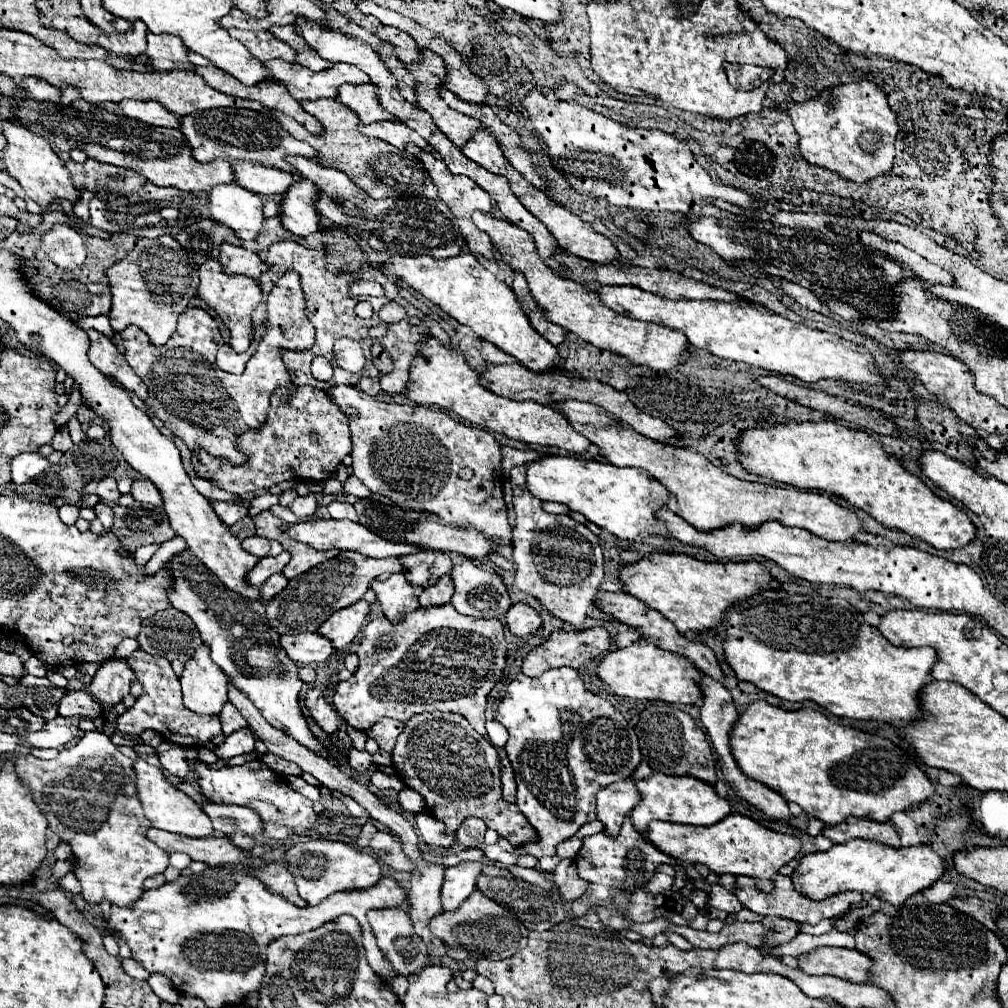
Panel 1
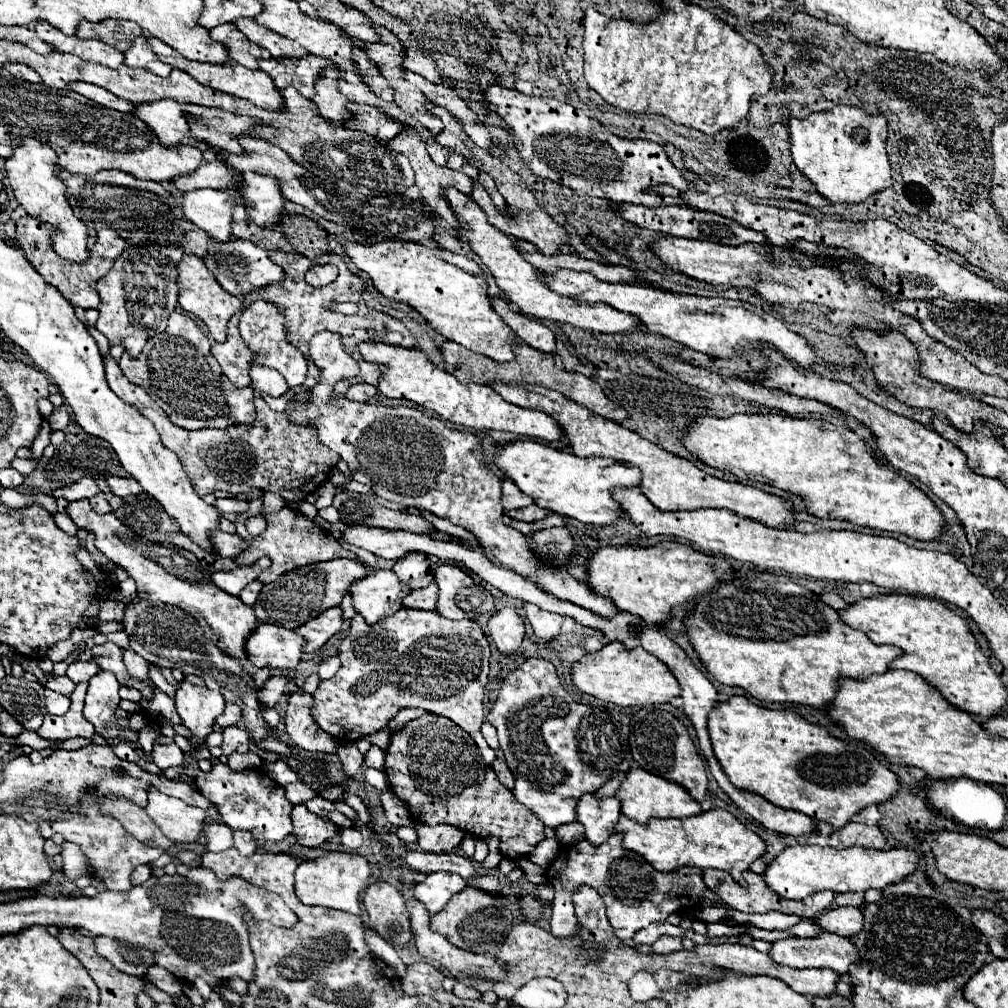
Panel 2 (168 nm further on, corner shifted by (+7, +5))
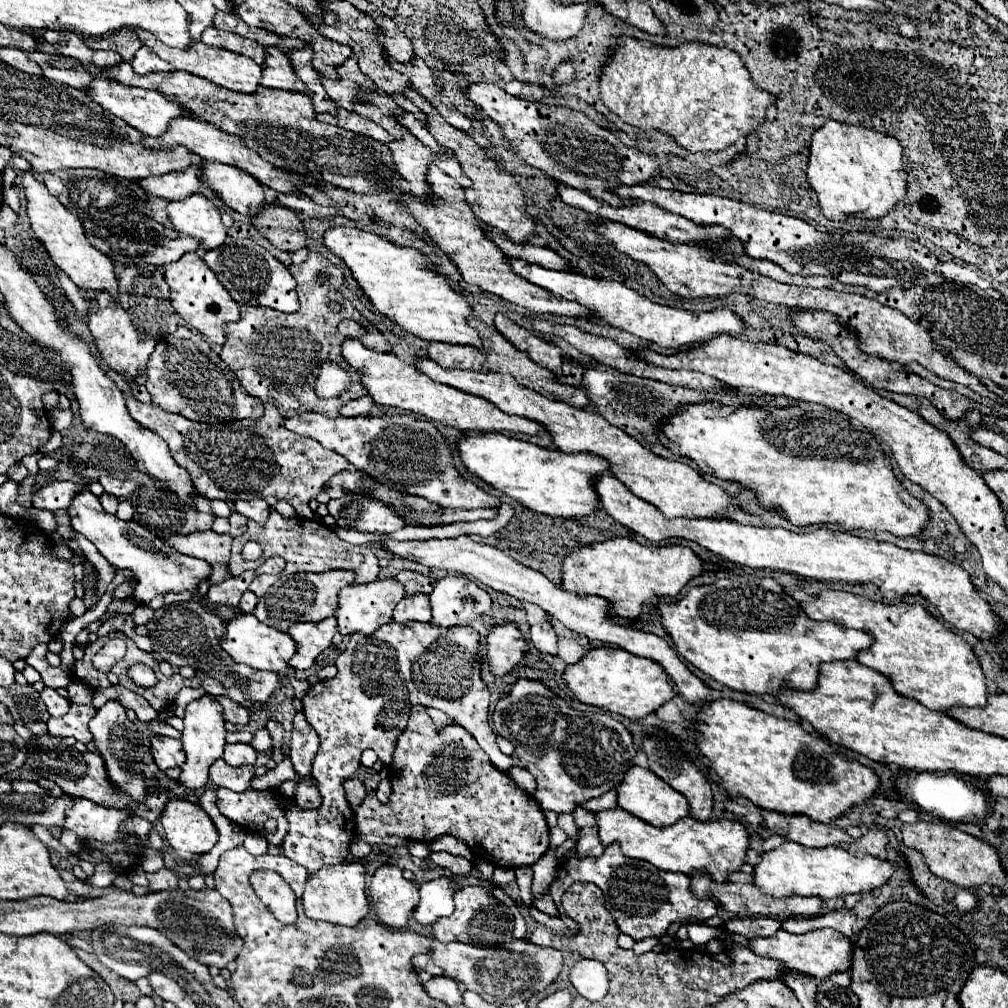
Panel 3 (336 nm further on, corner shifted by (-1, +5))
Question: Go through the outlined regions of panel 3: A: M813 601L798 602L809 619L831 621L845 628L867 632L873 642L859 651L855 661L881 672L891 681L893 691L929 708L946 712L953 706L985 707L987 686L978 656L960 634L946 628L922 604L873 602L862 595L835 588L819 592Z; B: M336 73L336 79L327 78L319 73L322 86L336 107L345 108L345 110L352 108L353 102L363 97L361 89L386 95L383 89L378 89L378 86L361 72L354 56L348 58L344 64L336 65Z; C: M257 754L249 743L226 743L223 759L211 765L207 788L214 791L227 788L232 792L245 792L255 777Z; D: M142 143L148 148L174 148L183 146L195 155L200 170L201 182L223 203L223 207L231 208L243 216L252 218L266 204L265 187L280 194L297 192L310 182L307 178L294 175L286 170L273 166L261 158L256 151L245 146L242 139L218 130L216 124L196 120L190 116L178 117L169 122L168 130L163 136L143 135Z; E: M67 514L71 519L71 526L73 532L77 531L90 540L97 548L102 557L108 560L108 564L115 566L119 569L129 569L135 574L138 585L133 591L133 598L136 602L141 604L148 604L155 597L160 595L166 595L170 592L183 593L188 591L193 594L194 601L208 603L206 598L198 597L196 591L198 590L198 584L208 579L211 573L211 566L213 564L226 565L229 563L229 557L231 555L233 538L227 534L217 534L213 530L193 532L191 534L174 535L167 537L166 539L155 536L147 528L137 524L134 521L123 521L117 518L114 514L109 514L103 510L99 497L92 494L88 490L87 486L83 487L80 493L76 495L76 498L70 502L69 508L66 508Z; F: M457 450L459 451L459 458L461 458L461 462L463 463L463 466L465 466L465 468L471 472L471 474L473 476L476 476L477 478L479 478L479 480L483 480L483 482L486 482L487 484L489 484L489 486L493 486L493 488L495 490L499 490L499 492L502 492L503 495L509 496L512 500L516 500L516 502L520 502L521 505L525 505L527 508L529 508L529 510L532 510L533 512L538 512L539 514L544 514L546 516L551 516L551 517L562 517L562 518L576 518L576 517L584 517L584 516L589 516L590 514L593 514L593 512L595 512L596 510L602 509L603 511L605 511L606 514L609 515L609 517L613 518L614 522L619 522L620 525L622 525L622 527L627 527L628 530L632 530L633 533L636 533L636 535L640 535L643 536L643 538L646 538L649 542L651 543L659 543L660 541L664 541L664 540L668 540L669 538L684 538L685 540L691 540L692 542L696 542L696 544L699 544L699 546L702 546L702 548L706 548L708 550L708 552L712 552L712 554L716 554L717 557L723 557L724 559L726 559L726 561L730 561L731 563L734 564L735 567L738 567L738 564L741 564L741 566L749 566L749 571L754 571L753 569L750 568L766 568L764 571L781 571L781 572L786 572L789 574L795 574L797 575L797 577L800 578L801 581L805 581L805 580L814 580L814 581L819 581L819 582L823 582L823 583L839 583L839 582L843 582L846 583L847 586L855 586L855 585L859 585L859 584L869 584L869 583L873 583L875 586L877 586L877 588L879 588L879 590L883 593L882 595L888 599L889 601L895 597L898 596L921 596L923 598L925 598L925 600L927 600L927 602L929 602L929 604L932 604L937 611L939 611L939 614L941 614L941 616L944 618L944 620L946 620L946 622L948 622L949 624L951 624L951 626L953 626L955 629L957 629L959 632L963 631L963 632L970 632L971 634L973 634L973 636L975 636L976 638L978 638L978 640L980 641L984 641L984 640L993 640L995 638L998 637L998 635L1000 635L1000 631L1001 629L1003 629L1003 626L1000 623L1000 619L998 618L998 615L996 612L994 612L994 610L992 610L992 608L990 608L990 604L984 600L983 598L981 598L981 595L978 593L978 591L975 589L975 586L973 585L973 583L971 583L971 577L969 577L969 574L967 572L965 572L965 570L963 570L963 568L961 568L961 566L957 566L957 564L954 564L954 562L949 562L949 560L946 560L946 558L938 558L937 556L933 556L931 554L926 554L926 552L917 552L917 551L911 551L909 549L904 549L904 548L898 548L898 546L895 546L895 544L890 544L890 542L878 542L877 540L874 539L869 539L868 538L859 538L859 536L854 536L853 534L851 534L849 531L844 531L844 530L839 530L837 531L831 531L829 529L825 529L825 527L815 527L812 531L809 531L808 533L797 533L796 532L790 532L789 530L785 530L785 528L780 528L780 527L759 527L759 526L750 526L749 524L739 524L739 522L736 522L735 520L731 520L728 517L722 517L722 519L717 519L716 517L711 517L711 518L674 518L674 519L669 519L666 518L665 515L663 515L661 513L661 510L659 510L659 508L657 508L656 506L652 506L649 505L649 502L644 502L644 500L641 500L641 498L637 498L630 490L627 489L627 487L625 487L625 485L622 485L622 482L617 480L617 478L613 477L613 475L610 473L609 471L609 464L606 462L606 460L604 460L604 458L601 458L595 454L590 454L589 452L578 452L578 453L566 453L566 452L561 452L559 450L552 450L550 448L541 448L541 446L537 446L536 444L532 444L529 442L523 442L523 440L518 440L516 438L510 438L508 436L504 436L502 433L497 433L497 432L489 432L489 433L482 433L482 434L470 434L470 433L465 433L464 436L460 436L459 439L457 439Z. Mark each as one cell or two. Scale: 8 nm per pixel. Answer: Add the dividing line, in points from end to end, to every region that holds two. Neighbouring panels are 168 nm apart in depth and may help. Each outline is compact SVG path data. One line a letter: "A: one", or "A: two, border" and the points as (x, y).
A: one
B: one
C: two, border (221, 759), (234, 767), (243, 764), (253, 765)
D: two, border (199, 159), (216, 160), (221, 163), (235, 165), (251, 174), (264, 187)
E: two, border (164, 539), (166, 543), (181, 553), (198, 556), (210, 566)
F: two, border (609, 473), (602, 473), (592, 480), (592, 487), (595, 490), (601, 508)

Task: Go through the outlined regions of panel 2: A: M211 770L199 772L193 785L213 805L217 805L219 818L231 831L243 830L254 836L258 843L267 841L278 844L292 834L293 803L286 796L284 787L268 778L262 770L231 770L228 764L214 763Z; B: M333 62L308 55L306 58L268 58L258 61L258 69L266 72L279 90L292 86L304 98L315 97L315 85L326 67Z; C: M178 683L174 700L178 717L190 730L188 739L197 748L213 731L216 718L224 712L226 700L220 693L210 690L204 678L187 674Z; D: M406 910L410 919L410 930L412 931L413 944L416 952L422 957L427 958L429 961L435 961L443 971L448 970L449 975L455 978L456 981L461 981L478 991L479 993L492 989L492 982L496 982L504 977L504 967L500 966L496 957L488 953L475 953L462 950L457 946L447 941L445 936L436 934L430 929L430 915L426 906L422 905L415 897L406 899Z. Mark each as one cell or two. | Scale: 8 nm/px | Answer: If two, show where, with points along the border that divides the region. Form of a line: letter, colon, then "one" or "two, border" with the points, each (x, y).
A: one
B: one
C: one
D: one

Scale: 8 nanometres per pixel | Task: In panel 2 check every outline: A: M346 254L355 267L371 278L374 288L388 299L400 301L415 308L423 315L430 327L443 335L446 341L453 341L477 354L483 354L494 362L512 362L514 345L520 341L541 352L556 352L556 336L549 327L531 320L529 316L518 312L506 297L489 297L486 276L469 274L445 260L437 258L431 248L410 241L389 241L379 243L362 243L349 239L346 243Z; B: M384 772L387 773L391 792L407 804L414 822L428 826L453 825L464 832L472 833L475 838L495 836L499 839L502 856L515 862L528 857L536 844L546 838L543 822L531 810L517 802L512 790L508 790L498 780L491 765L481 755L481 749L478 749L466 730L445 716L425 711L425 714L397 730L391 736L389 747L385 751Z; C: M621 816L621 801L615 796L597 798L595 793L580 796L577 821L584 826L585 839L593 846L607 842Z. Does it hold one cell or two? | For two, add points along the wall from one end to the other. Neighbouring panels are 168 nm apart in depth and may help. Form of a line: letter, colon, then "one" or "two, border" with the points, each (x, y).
A: two, border (491, 299), (490, 303), (493, 309), (520, 340)
B: one
C: one

